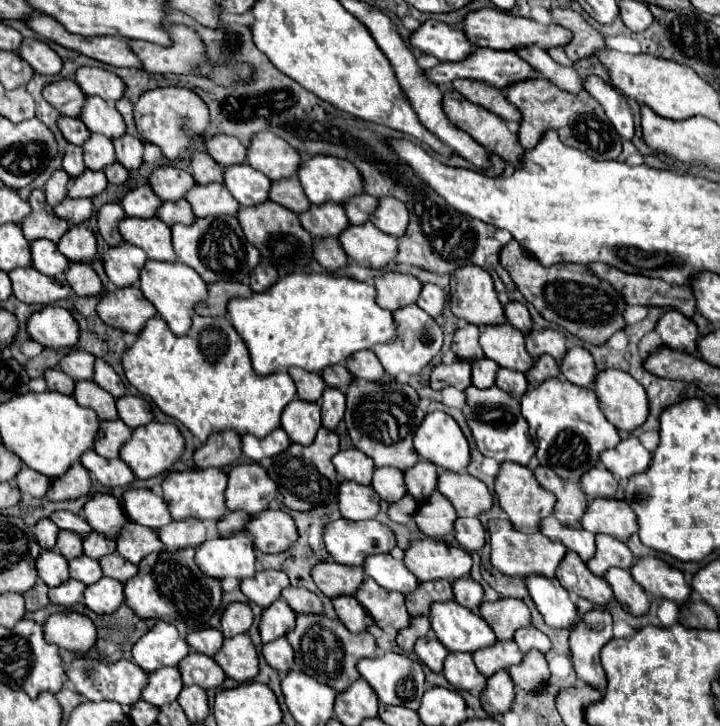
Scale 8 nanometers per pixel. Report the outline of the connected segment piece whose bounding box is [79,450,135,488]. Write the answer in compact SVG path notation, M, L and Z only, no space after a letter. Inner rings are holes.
M95 450L85 452L85 456L81 456L79 460L93 476L97 482L101 482L107 488L115 488L115 486L127 486L135 480L131 468L123 462L123 460L107 460L103 456L99 456Z

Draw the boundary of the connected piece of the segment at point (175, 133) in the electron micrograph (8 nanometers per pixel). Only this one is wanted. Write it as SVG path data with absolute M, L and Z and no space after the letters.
M155 88L143 92L135 104L135 124L143 140L159 146L167 160L179 158L193 148L193 136L209 126L209 110L201 98L187 88Z

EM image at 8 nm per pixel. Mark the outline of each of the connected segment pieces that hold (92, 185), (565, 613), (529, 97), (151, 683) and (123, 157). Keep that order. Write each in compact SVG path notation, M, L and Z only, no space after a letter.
M85 170L81 176L69 180L67 196L71 196L71 198L93 198L99 192L103 192L105 188L107 188L107 178L103 172Z
M533 574L525 578L525 584L535 608L539 610L547 626L569 628L575 622L577 608L569 598L569 592L559 584L557 578Z
M535 78L535 80L511 84L509 88L505 88L505 96L523 114L523 122L519 128L519 140L525 150L533 150L545 130L555 130L567 146L579 148L581 152L587 152L589 156L597 160L619 158L621 136L617 136L617 130L605 116L603 108L587 92L571 94L565 90L559 90L555 84L551 84L545 78Z
M159 668L157 672L147 674L147 686L143 688L141 698L149 704L163 706L175 702L183 688L181 674L177 668Z
M119 136L117 140L113 140L115 144L115 156L117 162L121 162L127 170L137 170L143 162L143 142L135 136Z

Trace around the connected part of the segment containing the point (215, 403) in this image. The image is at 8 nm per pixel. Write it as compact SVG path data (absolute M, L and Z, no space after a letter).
M193 314L191 330L185 336L175 336L169 332L169 326L161 318L149 318L137 334L135 344L127 348L123 356L123 370L131 386L149 396L163 414L179 420L201 442L205 442L211 432L225 428L235 430L239 436L253 434L263 438L279 426L283 408L297 394L295 384L287 372L273 372L273 376L257 376L253 372L249 350L227 318L207 318L199 314Z

